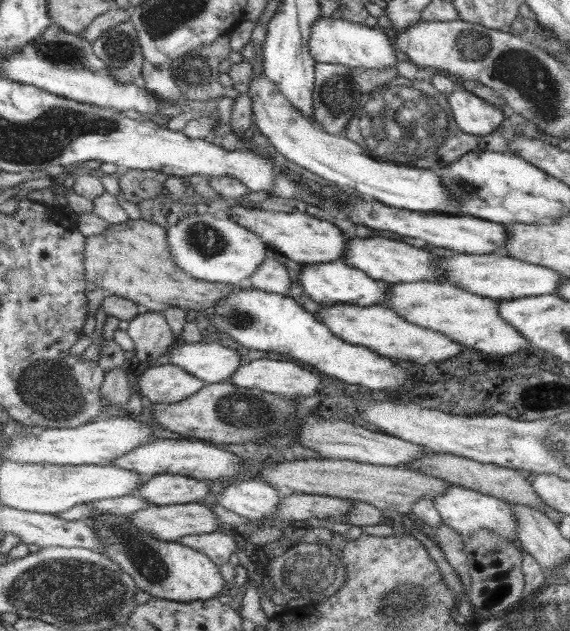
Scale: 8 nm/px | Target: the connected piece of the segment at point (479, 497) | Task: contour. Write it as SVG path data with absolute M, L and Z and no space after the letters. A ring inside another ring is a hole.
M449 484L443 494L435 497L433 502L440 514L441 521L449 525L450 528L454 529L454 532L458 532L462 537L472 536L480 528L486 528L486 530L496 532L504 540L519 543L516 539L517 521L513 509L501 499L485 493L478 493L473 489L466 489L461 485Z

